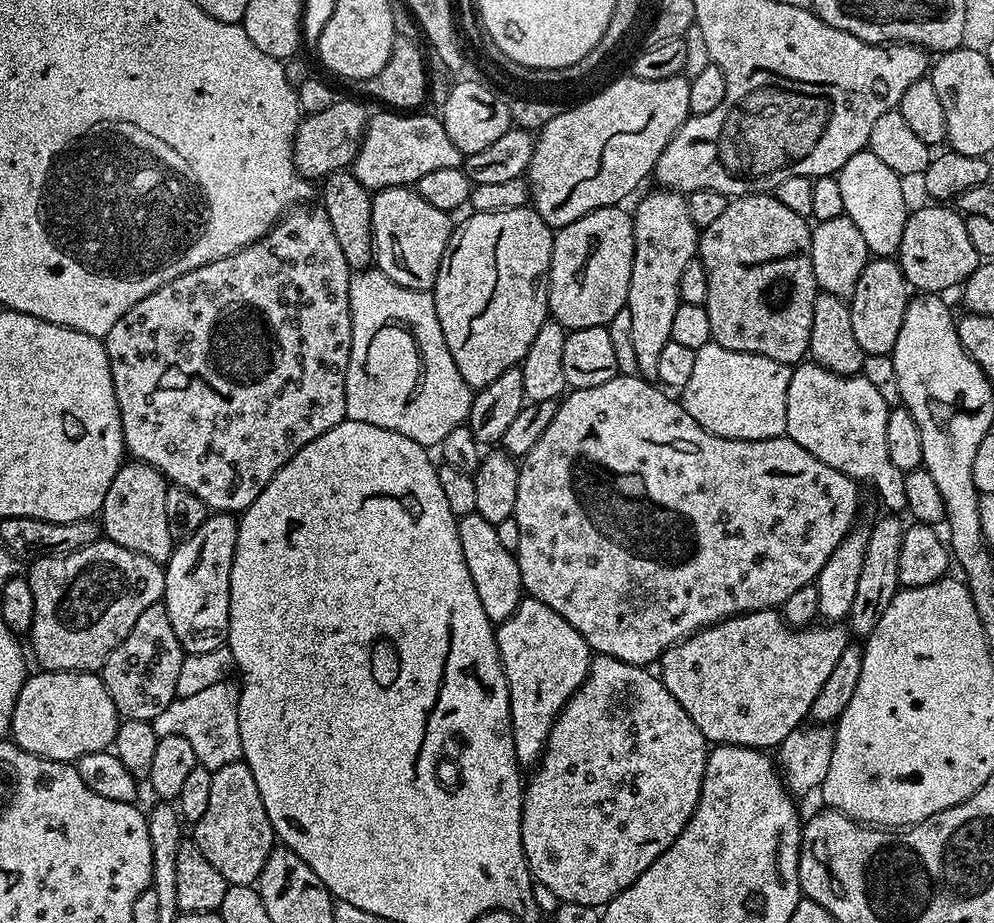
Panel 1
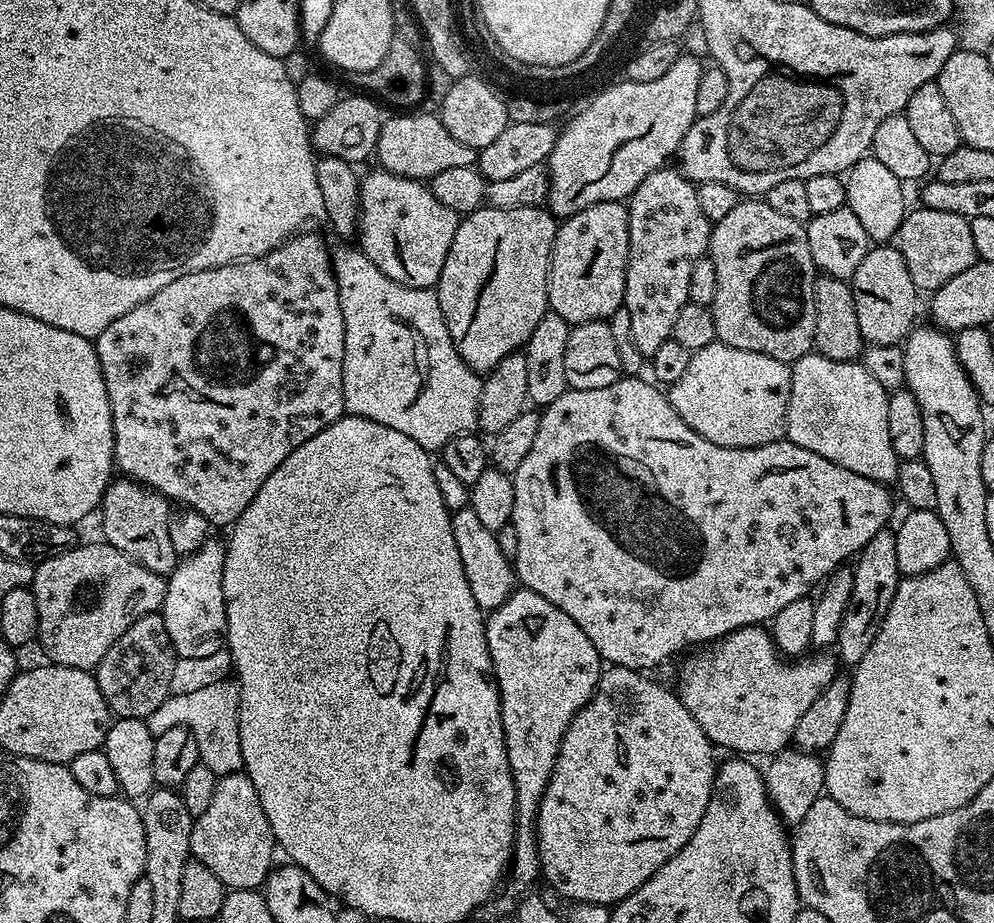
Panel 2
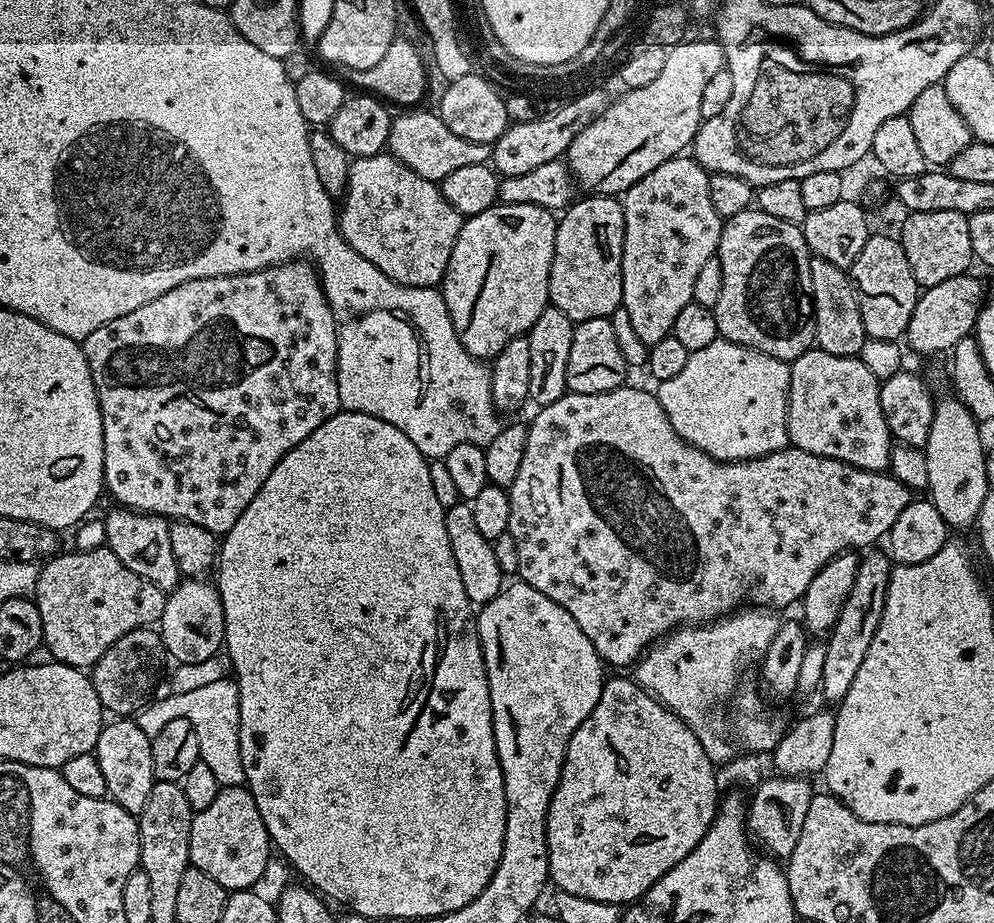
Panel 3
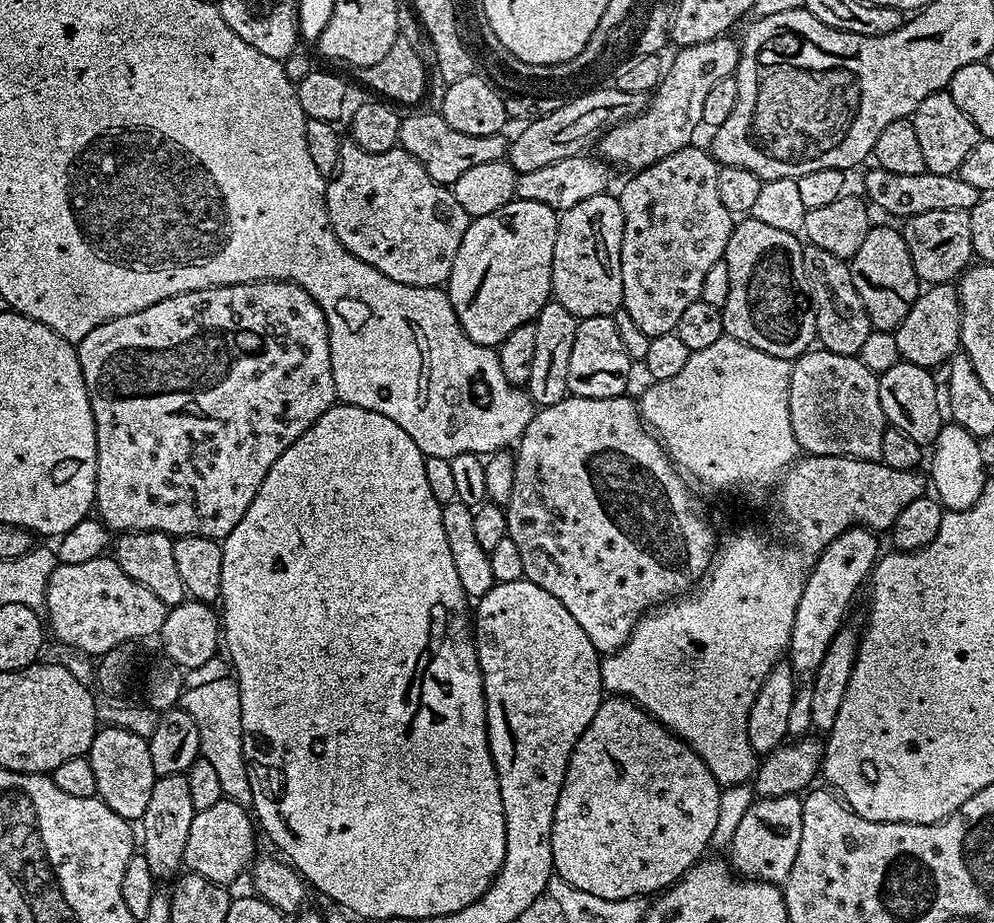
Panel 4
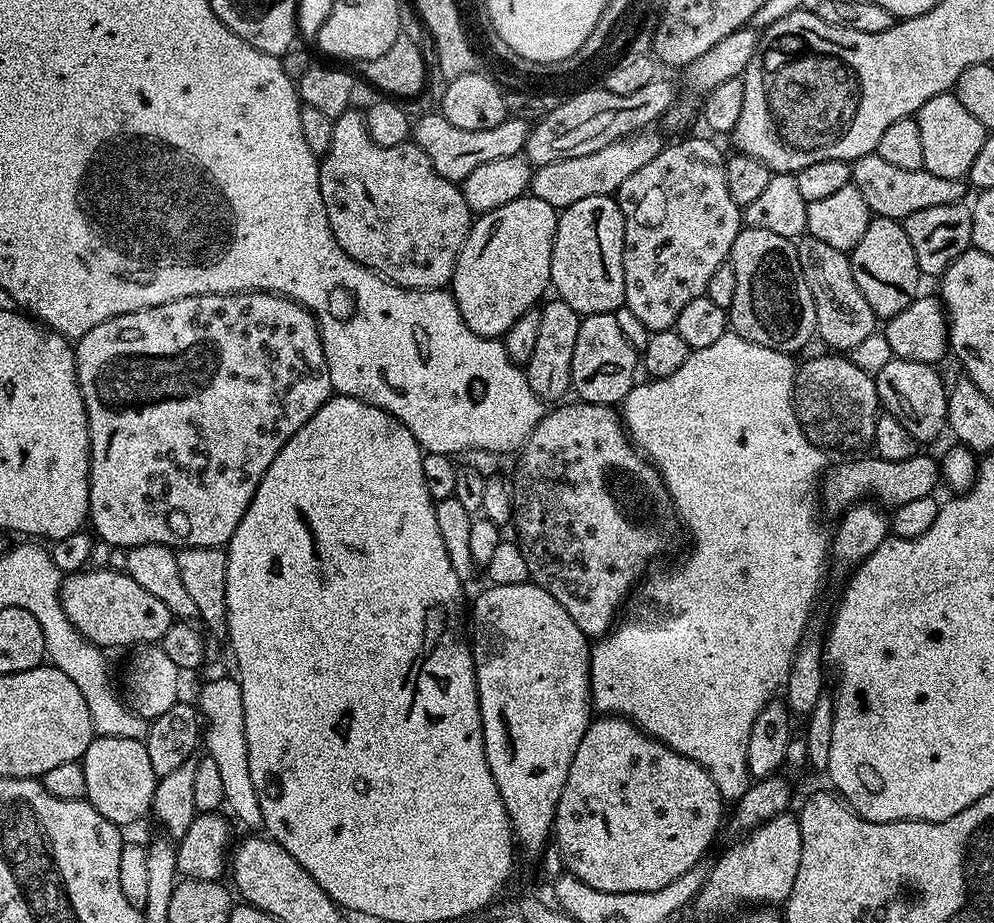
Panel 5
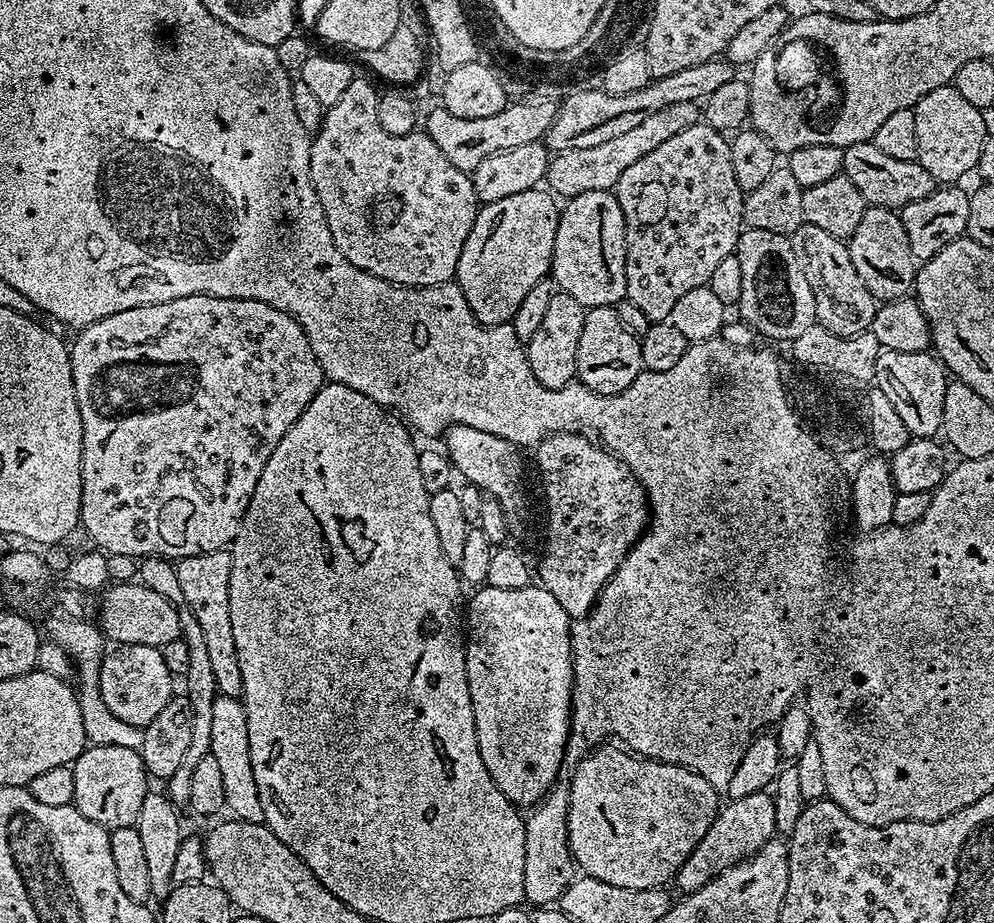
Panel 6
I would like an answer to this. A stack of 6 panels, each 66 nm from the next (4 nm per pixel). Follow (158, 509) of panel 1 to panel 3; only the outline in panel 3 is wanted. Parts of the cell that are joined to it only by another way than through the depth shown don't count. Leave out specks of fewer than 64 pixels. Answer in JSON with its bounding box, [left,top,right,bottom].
[104,506,182,594]

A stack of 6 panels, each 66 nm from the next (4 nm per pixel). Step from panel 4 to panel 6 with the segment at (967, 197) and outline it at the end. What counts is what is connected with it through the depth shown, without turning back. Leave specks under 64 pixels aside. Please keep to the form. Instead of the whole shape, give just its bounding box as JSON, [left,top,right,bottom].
[843,142,938,210]

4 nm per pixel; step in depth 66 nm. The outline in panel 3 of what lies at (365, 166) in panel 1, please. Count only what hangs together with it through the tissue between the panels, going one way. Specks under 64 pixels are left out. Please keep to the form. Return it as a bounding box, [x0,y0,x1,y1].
[387,110,492,180]

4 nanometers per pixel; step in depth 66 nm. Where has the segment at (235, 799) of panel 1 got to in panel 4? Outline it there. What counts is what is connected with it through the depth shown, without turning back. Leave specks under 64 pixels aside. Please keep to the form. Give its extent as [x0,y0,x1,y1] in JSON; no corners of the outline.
[183,798,258,885]

